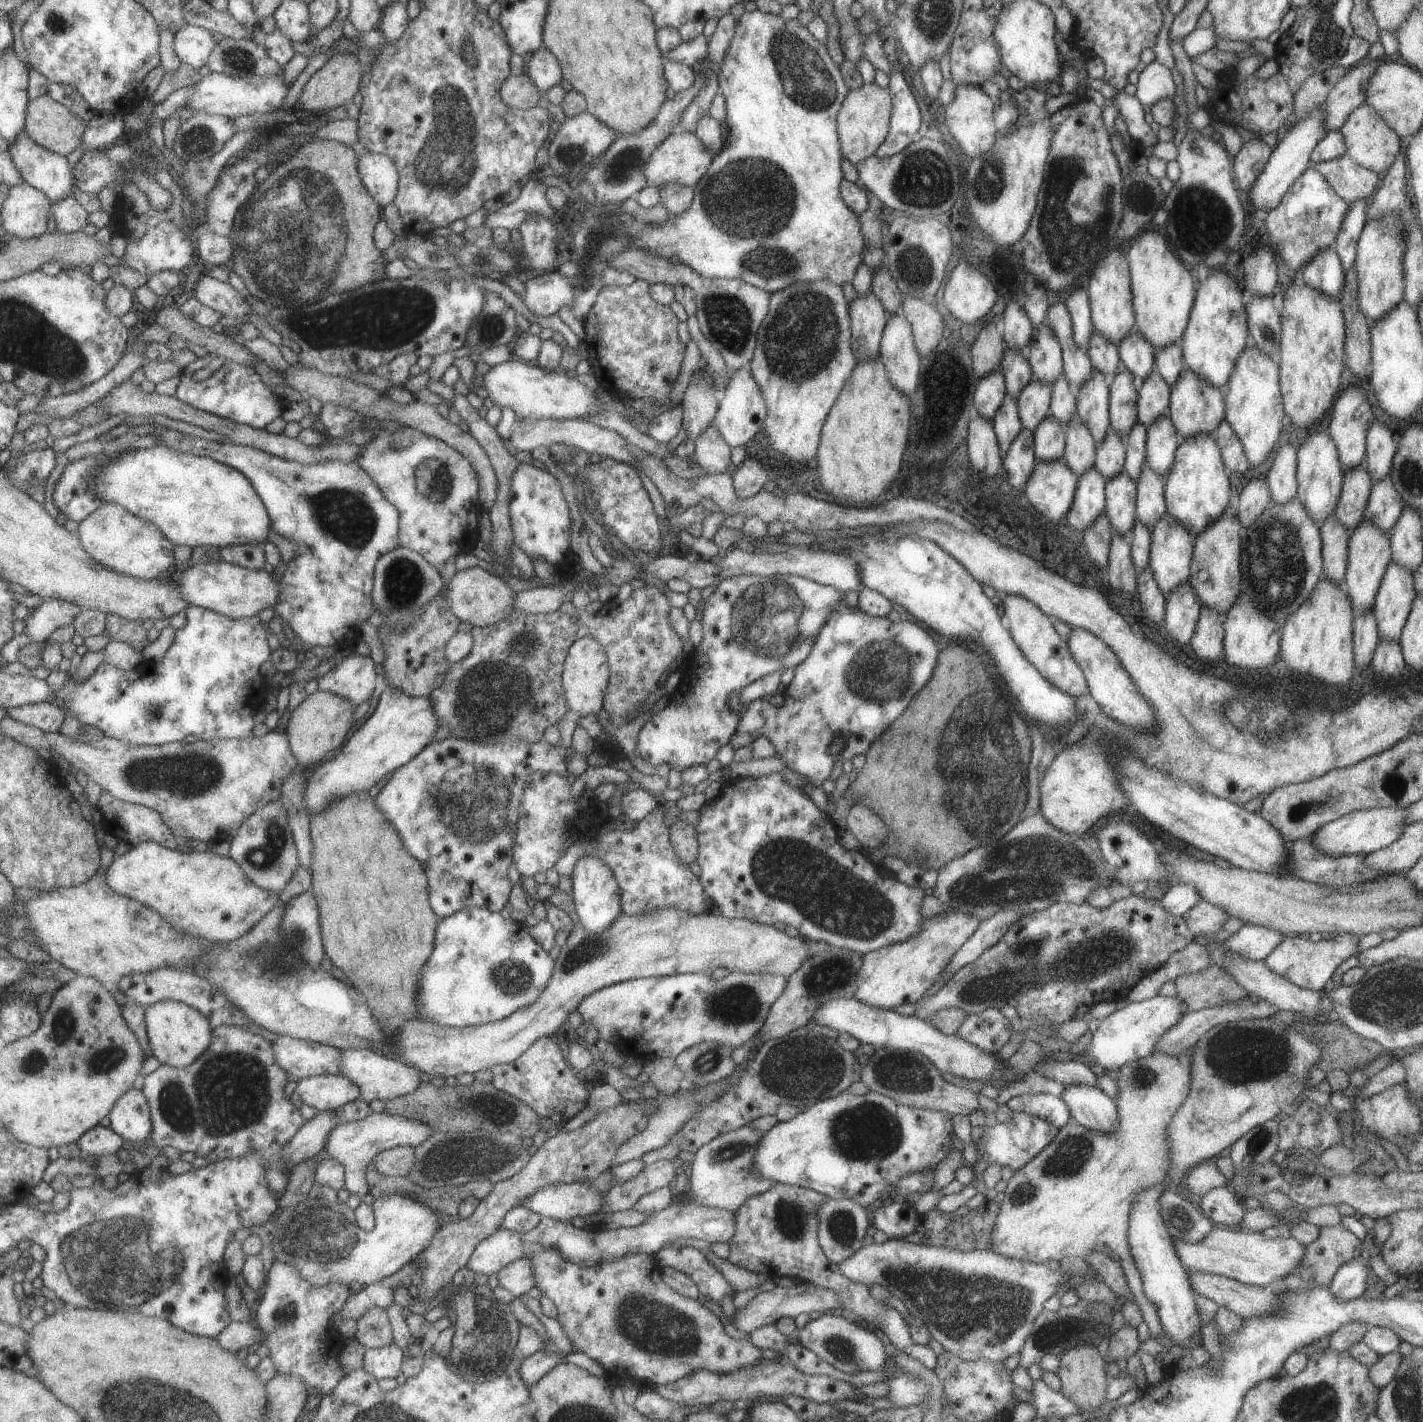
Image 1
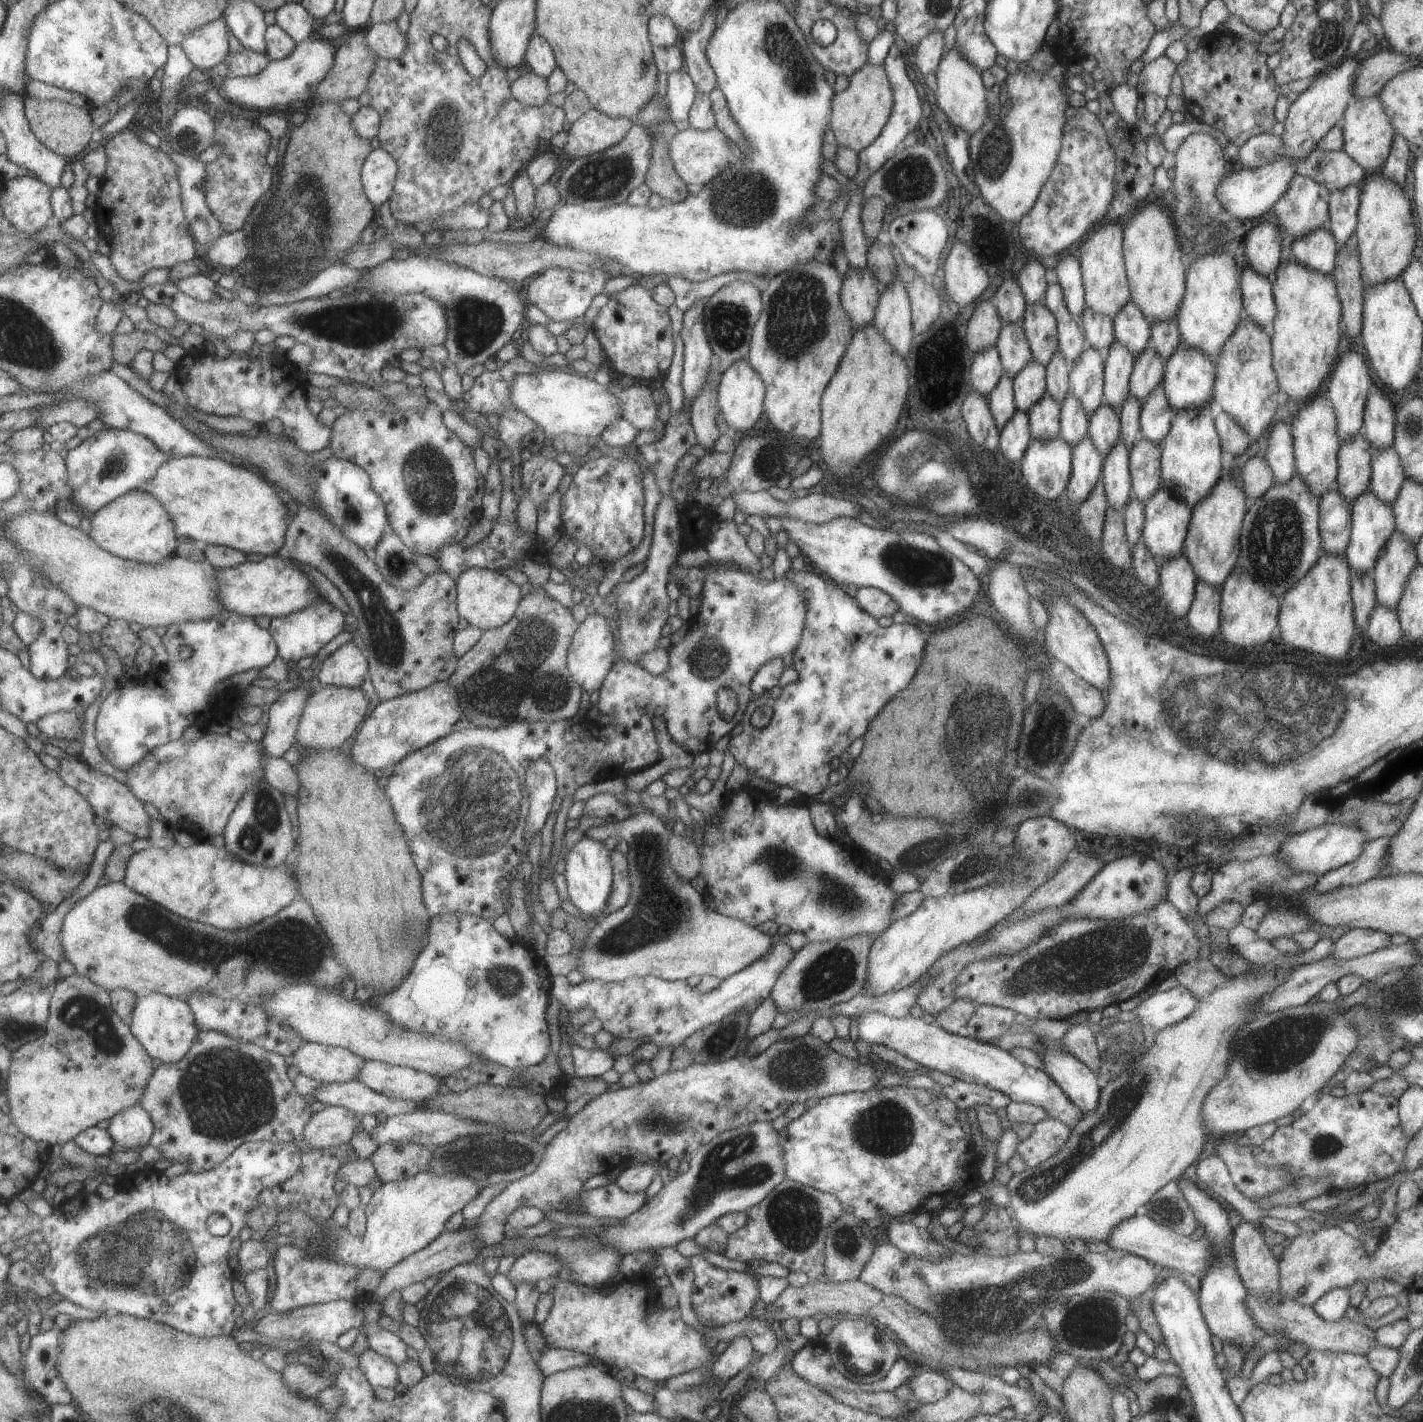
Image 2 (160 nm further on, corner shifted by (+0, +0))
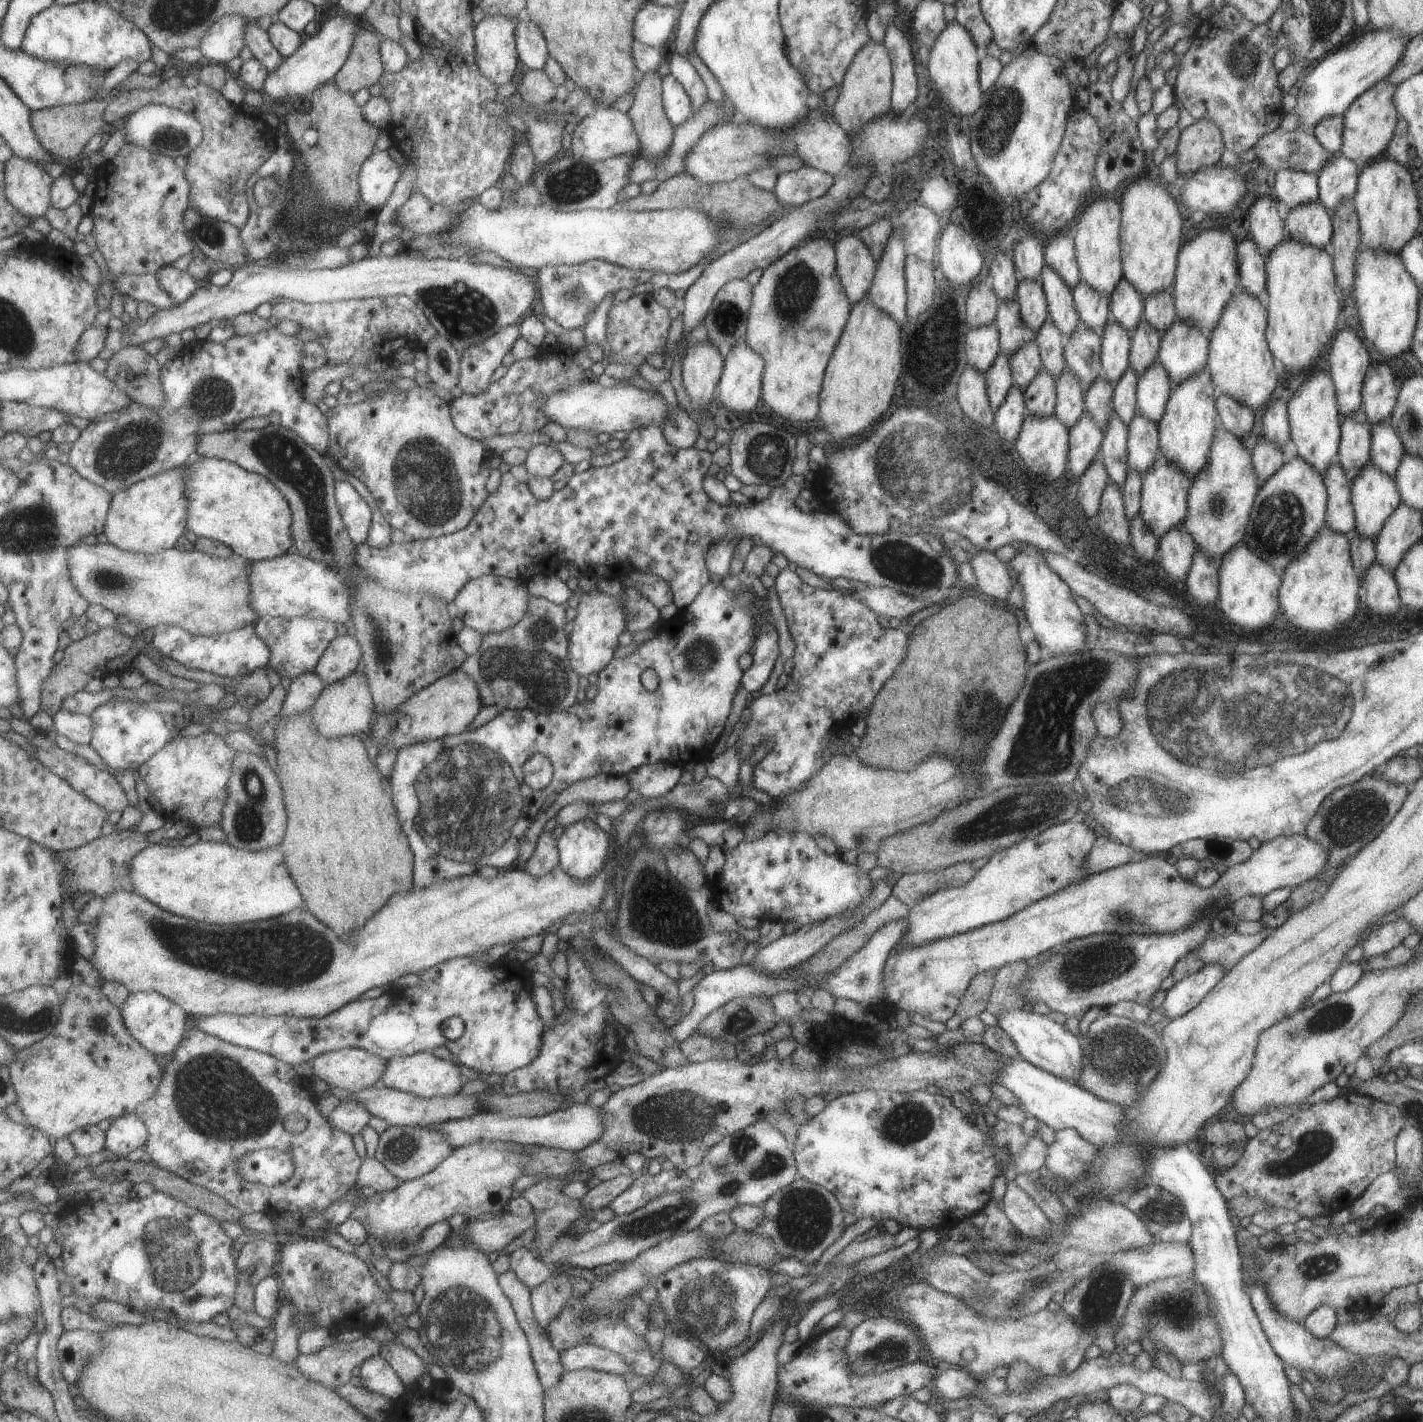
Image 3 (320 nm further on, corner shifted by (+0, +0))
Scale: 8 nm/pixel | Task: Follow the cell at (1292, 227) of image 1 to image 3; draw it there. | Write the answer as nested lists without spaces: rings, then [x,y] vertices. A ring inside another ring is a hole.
[[[1278,170],[1274,173],[1272,187],[1275,198],[1283,211],[1318,198],[1317,177],[1310,172]]]

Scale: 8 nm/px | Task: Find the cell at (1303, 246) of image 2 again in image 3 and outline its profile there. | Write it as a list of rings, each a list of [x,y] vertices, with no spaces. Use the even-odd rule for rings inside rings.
[[[1318,198],[1284,210],[1283,214],[1284,225],[1289,237],[1306,245],[1316,247],[1329,245],[1332,233],[1331,214]]]

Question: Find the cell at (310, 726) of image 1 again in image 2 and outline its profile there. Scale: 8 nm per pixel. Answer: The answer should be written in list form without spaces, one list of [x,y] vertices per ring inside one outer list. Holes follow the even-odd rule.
[[[319,686],[312,694],[300,720],[298,744],[310,749],[334,749],[343,746],[369,716],[369,699],[363,688]]]

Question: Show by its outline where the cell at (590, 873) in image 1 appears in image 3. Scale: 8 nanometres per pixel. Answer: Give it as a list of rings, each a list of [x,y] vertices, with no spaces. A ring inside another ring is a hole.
[[[581,817],[565,825],[556,840],[558,865],[574,879],[588,879],[609,863],[609,844],[609,834],[601,830],[594,818]]]

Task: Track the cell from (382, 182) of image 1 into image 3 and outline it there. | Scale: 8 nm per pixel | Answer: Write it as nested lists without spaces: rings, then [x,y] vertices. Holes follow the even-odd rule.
[[[376,150],[360,172],[362,200],[369,208],[383,209],[403,176],[401,166],[387,151]]]

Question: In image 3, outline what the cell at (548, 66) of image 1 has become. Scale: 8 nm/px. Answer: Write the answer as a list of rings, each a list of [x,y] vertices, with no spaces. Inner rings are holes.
[[[525,15],[517,20],[514,34],[517,58],[529,70],[542,69],[549,57],[543,31]]]

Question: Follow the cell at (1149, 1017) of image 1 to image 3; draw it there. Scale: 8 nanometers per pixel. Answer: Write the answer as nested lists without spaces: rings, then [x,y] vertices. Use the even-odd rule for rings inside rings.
[[[1218,964],[1203,965],[1197,972],[1178,980],[1166,990],[1165,998],[1159,1003],[1162,1014],[1174,1019],[1191,1010],[1204,994],[1225,976],[1226,970]]]

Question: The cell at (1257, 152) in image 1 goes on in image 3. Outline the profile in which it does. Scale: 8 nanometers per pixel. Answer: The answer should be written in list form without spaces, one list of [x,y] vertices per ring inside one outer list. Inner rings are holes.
[[[1277,127],[1255,144],[1256,160],[1276,173],[1281,169],[1310,172],[1315,176],[1333,153],[1325,150],[1317,139],[1301,129],[1286,131]]]

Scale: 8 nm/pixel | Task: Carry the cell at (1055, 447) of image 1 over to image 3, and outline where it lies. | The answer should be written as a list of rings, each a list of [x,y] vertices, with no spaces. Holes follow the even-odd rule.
[[[1045,369],[1037,371],[1037,374],[1024,388],[1024,403],[1027,414],[1046,417],[1054,414],[1056,403],[1056,380]]]

